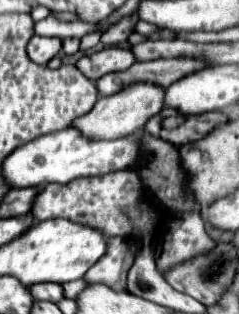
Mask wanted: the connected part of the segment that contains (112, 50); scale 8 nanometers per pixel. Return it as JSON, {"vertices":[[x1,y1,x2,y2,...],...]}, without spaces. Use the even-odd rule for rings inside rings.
{"vertices":[[107,47,93,55,83,55,75,65,77,69,91,81,97,81,99,77,113,73,113,71,125,71,135,63,135,57,129,49,121,47]]}

